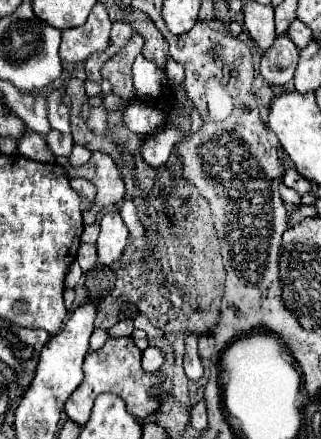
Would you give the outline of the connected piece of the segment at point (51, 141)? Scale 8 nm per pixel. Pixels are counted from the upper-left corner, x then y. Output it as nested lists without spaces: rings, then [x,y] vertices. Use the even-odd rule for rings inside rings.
[[[54,129],[48,133],[46,137],[46,143],[50,147],[50,151],[56,155],[56,157],[68,157],[72,153],[72,137],[70,135],[62,135],[62,133],[56,133]]]

